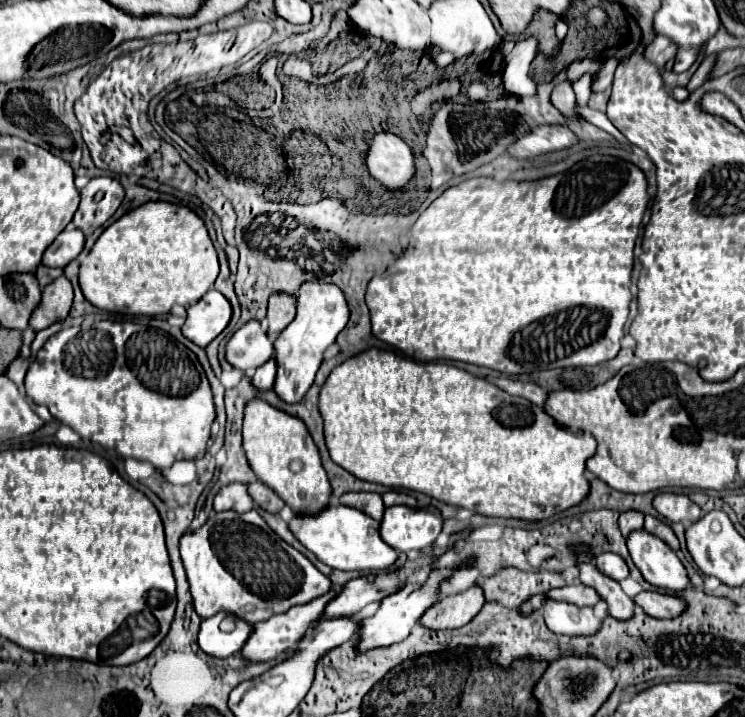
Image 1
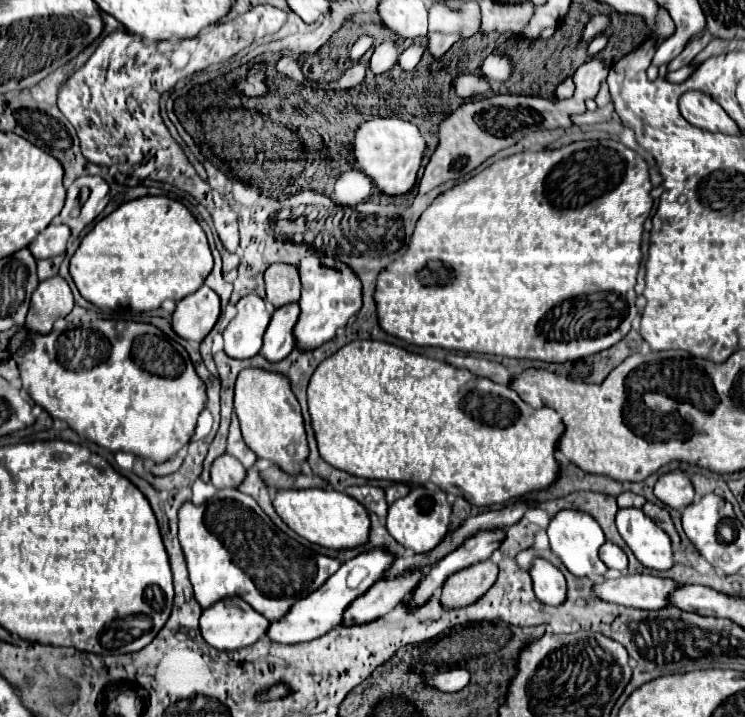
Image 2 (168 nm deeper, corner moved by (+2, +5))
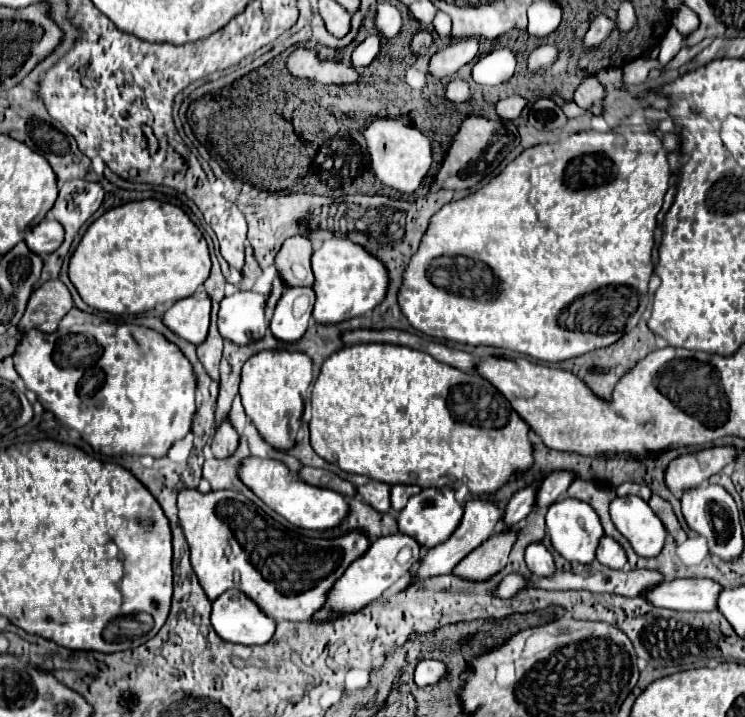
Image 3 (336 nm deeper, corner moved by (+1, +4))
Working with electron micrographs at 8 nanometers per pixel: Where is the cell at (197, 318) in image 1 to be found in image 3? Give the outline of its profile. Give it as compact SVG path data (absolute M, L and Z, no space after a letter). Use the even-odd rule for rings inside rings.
M199 289L191 297L173 303L163 317L163 323L181 339L191 343L203 343L209 329L211 299L207 291Z

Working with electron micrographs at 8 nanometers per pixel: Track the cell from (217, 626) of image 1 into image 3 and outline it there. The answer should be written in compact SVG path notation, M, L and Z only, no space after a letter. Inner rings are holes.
M229 589L213 601L211 625L221 639L239 645L263 645L275 633L275 621L239 589Z

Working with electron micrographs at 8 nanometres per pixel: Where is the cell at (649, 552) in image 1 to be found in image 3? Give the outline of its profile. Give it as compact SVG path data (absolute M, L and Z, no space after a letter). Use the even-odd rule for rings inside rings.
M637 495L615 497L609 503L613 525L629 539L635 553L641 557L655 557L665 543L665 527L651 511L651 507Z

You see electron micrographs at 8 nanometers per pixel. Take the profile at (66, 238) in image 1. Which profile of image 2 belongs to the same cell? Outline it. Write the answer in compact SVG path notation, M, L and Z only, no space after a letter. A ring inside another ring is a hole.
M50 224L46 230L38 234L38 238L28 246L36 260L54 258L66 252L70 240L70 228L64 224Z

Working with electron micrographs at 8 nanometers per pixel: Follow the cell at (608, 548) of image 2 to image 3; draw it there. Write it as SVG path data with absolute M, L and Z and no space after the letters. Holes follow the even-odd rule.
M601 537L599 539L595 559L599 563L603 563L605 567L611 567L611 569L623 569L623 565L627 563L623 547L613 537Z

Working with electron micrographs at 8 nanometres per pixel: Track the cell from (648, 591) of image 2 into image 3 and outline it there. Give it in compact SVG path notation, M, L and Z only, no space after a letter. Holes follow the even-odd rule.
M673 579L643 597L675 611L715 611L721 591L723 587L711 579Z

